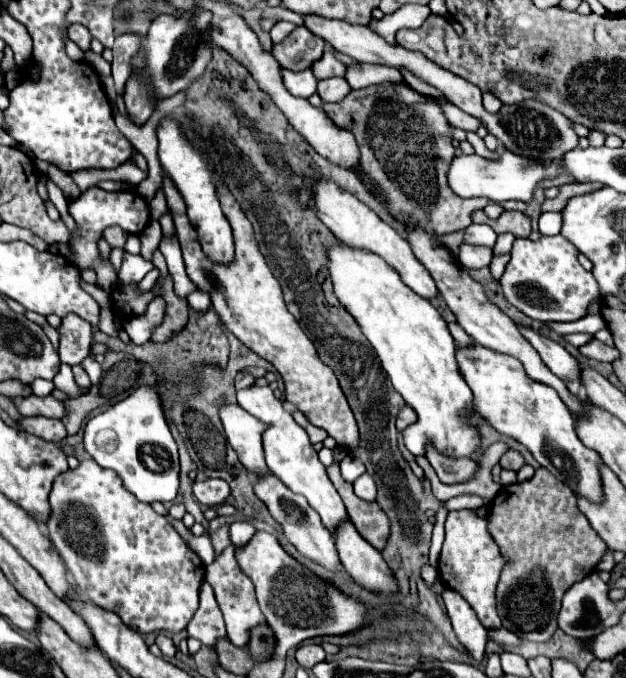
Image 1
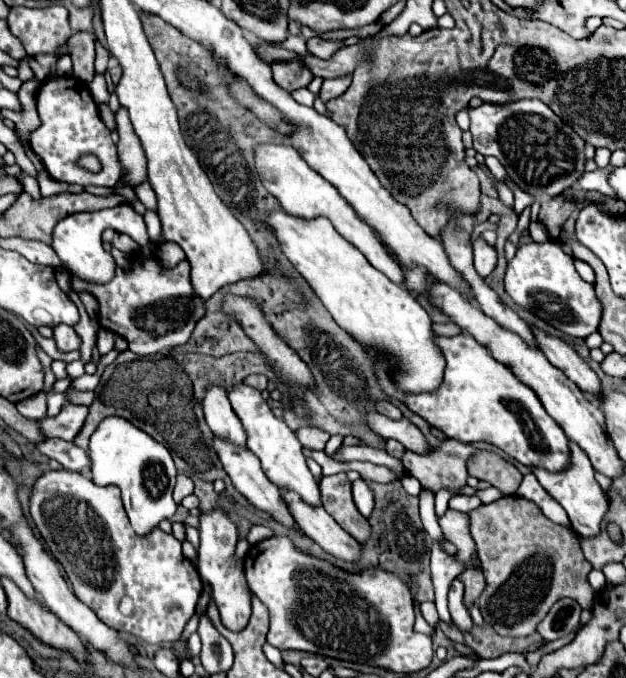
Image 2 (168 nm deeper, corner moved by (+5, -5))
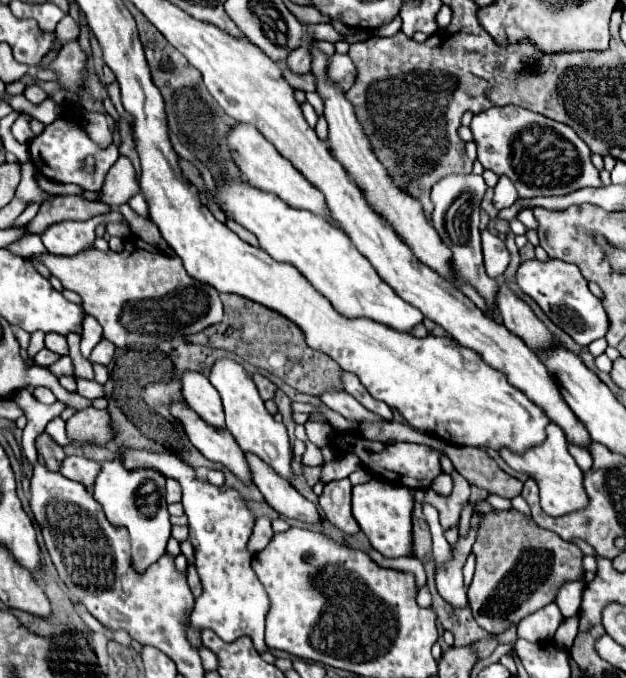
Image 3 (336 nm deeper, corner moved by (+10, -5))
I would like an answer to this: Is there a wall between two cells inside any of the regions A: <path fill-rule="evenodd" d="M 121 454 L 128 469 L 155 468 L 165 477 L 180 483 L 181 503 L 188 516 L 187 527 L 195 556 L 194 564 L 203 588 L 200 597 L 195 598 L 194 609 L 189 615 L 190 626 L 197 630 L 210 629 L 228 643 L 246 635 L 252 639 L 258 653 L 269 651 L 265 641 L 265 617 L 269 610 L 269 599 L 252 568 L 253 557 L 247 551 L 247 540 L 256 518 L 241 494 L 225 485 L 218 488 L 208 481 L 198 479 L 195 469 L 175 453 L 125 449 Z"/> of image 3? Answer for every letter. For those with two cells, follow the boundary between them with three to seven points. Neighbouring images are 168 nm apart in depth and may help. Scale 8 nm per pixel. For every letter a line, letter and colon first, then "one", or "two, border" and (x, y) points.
A: one

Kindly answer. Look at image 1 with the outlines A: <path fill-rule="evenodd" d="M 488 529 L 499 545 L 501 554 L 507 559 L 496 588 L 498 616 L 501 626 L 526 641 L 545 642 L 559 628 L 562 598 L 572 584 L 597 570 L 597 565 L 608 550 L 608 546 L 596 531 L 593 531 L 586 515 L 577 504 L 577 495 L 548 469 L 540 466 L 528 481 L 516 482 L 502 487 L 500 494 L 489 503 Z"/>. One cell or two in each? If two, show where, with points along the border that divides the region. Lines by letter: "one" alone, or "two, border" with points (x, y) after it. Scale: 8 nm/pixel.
A: one

